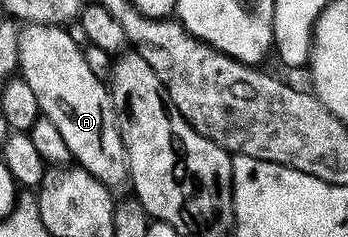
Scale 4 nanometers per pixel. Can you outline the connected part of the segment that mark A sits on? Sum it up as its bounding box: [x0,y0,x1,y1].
[18,22,128,188]

